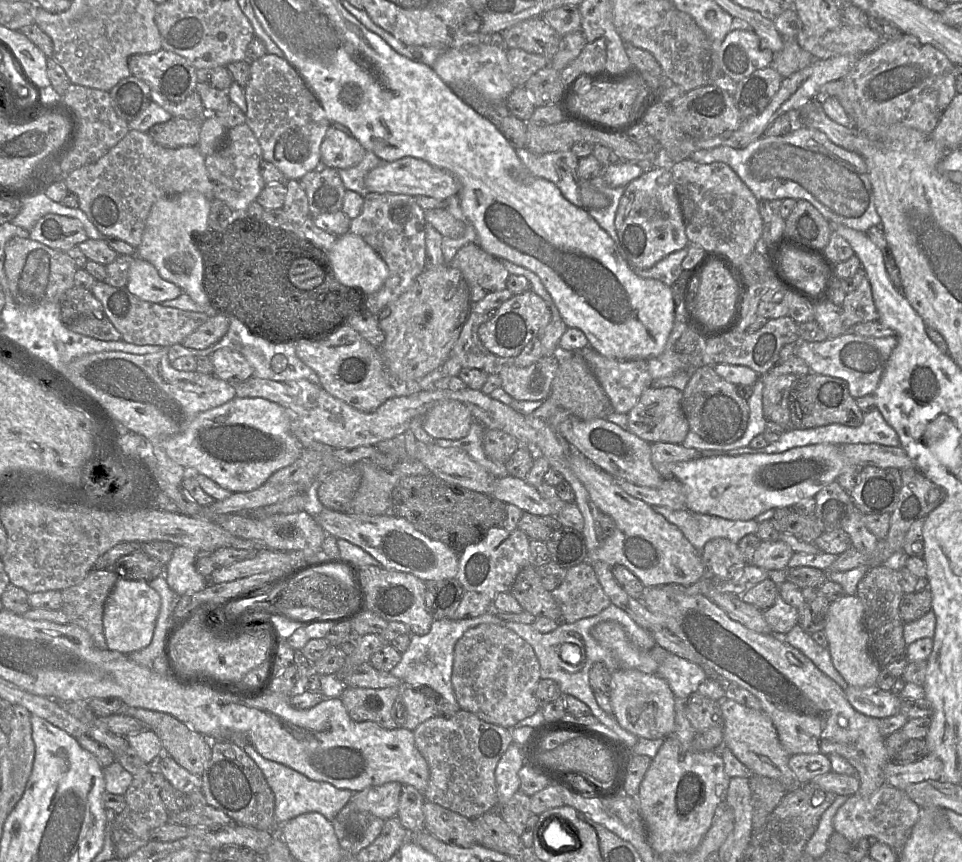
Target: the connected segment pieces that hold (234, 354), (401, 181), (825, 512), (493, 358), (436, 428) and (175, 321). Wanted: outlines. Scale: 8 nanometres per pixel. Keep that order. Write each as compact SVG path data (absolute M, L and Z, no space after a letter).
M221 348L210 355L214 375L229 384L237 384L253 377L254 368L238 351Z
M404 157L393 162L384 162L372 169L365 176L368 193L391 193L409 196L429 196L437 200L446 200L458 195L460 185L448 171L413 157Z
M837 481L822 488L815 496L815 515L821 520L824 531L840 529L843 520L855 508L850 493L844 490Z
M470 311L450 355L459 361L462 368L478 369L488 375L498 374L506 361L511 361L489 352L478 338L479 327L490 320L496 311Z
M456 400L437 403L421 419L424 431L434 440L459 440L467 436L473 423L470 410Z
M96 281L91 292L101 302L106 316L120 332L122 340L134 345L170 347L173 344L180 344L184 336L207 316L207 312L185 311L141 300L126 287L114 287L105 281Z

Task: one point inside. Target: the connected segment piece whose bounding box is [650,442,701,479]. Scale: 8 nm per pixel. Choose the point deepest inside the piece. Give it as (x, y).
(664, 456)

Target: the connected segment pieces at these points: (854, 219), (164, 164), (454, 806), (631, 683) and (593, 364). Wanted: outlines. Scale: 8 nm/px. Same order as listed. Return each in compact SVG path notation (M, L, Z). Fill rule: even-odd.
M807 127L793 129L786 135L762 136L745 148L735 149L719 146L702 149L691 154L690 158L699 164L725 163L740 177L758 200L783 200L793 198L810 202L830 223L842 224L860 232L881 224L877 213L871 182L864 158L853 151L834 144L823 132Z
M129 130L126 136L98 161L70 172L64 179L68 191L78 196L80 208L104 235L123 240L137 248L141 241L146 220L153 204L161 198L186 191L198 191L209 200L213 197L213 185L205 165L206 157L197 145L166 148L157 144L148 132Z
M460 709L450 718L434 716L413 730L415 745L428 763L430 778L424 791L426 801L433 802L468 819L474 819L498 806L495 769L513 742L509 729L487 723L471 712Z
M618 668L611 674L609 692L613 716L623 729L638 738L666 738L675 727L675 696L665 679L635 669Z
M591 347L581 350L598 383L609 397L611 411L628 414L640 396L651 387L647 360L618 360L605 357Z

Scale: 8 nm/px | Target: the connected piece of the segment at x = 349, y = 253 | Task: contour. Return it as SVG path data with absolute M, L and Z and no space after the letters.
M351 232L338 237L327 255L335 278L345 286L361 289L365 295L377 292L388 277L381 257Z

